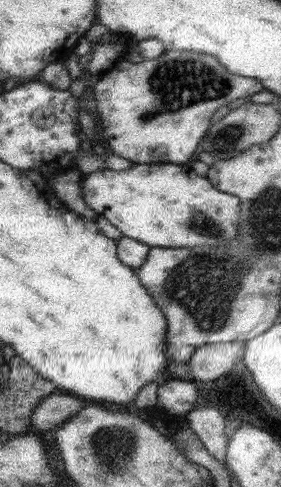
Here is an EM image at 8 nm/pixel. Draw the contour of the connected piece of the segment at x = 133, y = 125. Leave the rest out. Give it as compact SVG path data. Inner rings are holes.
M163 50L150 61L130 62L126 69L114 65L114 69L101 73L93 86L93 96L104 135L101 140L110 154L133 164L182 165L194 155L218 107L262 90L258 80L228 73L210 55ZM172 97L174 111L170 109Z

